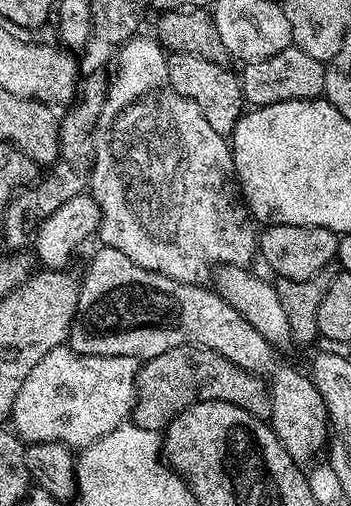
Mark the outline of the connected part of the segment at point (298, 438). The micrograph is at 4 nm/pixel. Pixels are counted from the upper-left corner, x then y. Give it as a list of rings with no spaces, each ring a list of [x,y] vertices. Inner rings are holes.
[[[101,245],[99,249],[93,252],[92,259],[88,262],[88,271],[80,278],[78,308],[67,341],[67,345],[72,347],[75,354],[111,358],[130,356],[137,360],[147,360],[154,356],[162,356],[162,352],[170,352],[170,348],[179,346],[201,346],[213,350],[238,364],[238,368],[267,382],[272,397],[270,425],[292,458],[297,460],[312,458],[319,450],[321,453],[327,447],[330,441],[330,419],[326,404],[322,400],[322,392],[318,392],[318,388],[305,371],[303,374],[302,371],[295,370],[290,363],[283,362],[280,359],[283,357],[276,347],[269,344],[266,336],[262,336],[262,332],[257,332],[254,324],[250,324],[250,320],[234,312],[234,308],[226,304],[226,300],[219,292],[204,284],[179,282],[170,276],[138,268],[138,264],[134,264],[130,256],[118,252],[118,248]]]

